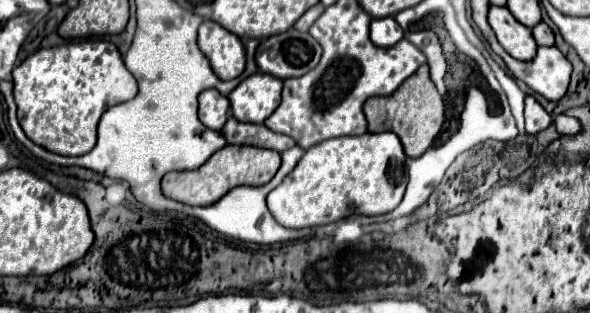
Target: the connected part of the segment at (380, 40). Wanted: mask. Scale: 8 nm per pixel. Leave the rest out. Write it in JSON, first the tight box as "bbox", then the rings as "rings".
{"bbox":[370,16,402,48],"rings":[[[394,16],[372,20],[372,24],[370,24],[370,40],[376,46],[382,46],[382,48],[394,46],[396,42],[402,40],[402,28],[394,20]]]}

